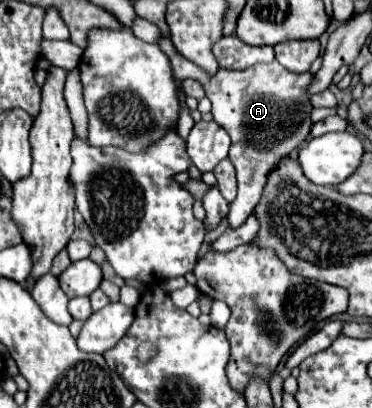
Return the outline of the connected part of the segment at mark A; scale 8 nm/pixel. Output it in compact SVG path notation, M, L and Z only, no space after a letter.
M162 38L160 48L166 52L172 76L178 82L187 78L198 78L204 84L206 98L212 102L214 120L228 132L232 138L230 144L230 162L236 168L238 176L238 196L230 204L228 222L232 228L238 228L248 214L254 212L256 204L262 198L264 184L268 184L270 172L278 168L278 164L288 158L296 148L300 148L312 128L312 120L304 118L306 112L312 110L308 88L314 82L314 74L292 74L284 70L276 60L270 64L256 64L246 70L218 70L216 76L208 78L196 64L188 62L180 56L172 42Z

